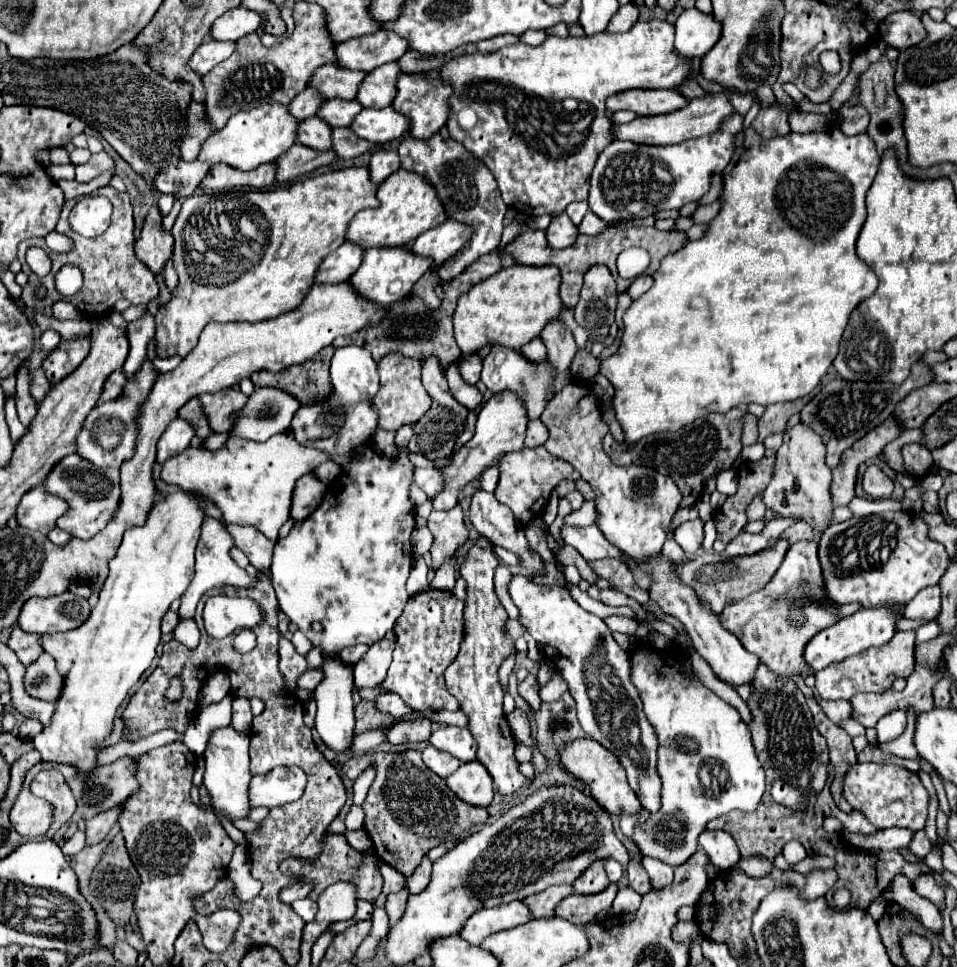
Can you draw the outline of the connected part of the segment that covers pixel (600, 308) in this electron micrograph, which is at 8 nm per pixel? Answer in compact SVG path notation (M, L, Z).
M595 265L585 275L581 299L575 307L575 321L587 329L601 327L603 321L609 327L615 317L615 303L617 287L611 271L605 265Z

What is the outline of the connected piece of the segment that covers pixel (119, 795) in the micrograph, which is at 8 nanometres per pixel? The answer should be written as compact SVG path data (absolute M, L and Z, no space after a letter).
M121 757L121 759L117 759L115 763L111 763L111 765L107 765L107 767L99 767L99 769L97 769L97 775L93 775L93 779L81 779L81 777L77 775L77 769L75 769L75 767L69 767L69 765L55 765L55 763L37 763L33 769L27 771L23 783L31 783L33 777L35 777L41 769L55 769L55 771L63 773L63 777L65 777L69 789L73 791L73 795L75 795L75 799L77 799L77 809L75 809L75 813L73 813L73 817L71 817L71 821L77 823L77 821L81 821L81 819L87 821L87 819L95 817L95 815L99 815L101 811L107 811L107 809L119 805L121 801L125 801L125 797L129 797L131 793L135 793L135 791L139 789L139 783L137 783L137 779L135 779L135 775L133 775L133 767L135 767L135 765L133 765L133 761L131 761L129 757Z

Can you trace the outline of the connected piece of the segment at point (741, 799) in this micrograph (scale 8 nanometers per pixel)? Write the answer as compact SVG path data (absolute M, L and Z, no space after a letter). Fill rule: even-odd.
M641 643L639 649L631 655L631 681L641 693L645 715L649 723L657 731L657 773L663 781L661 787L661 811L651 813L645 821L645 827L637 827L633 831L633 843L639 847L639 853L643 857L659 859L671 867L677 867L685 863L699 847L697 839L705 831L707 823L715 817L721 817L729 811L755 811L763 791L765 791L765 773L763 767L755 755L749 727L741 721L735 707L721 701L713 691L709 691L705 685L699 683L699 679L691 673L689 659L679 659L679 665L675 665L673 673L661 675L655 665L651 665L651 651L649 643ZM699 771L705 771L705 789L701 785Z

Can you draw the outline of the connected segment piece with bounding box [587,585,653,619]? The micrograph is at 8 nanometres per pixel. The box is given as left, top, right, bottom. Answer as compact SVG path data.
M591 585L591 587L587 589L587 593L589 593L589 597L593 597L593 599L605 603L605 605L629 605L641 619L653 619L651 615L647 615L647 613L641 609L641 605L639 605L637 601L629 599L627 595L619 593L617 589L597 589L595 585Z

